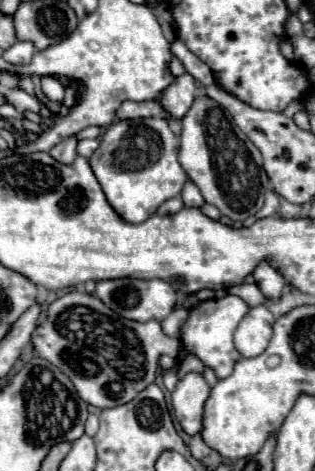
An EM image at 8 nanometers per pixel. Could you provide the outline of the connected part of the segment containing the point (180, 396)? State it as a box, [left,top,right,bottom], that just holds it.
[171,373,211,437]

